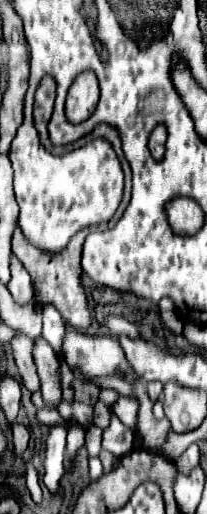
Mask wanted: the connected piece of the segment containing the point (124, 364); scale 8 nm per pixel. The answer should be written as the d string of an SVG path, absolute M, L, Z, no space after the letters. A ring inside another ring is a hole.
M67 328L65 336L63 336L63 348L57 356L65 360L65 364L71 368L73 374L79 370L85 378L91 378L91 380L99 380L99 378L105 378L105 376L109 378L109 376L115 376L115 374L121 376L123 380L127 380L129 384L135 384L139 380L139 376L135 374L131 364L125 360L125 354L119 348L117 340L109 338L109 336L99 338L99 336L89 336L85 332L75 332L73 328Z

